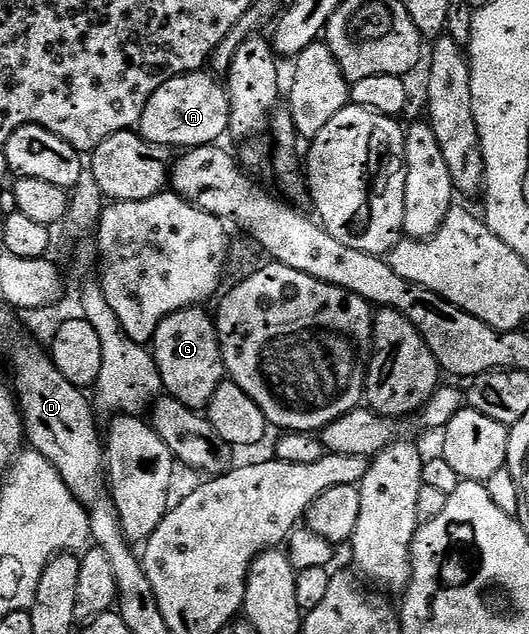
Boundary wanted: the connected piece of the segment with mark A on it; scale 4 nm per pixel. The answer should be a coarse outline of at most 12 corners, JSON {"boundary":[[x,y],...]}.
{"boundary":[[200,70],[169,78],[137,131],[186,150],[222,141],[231,94]]}

